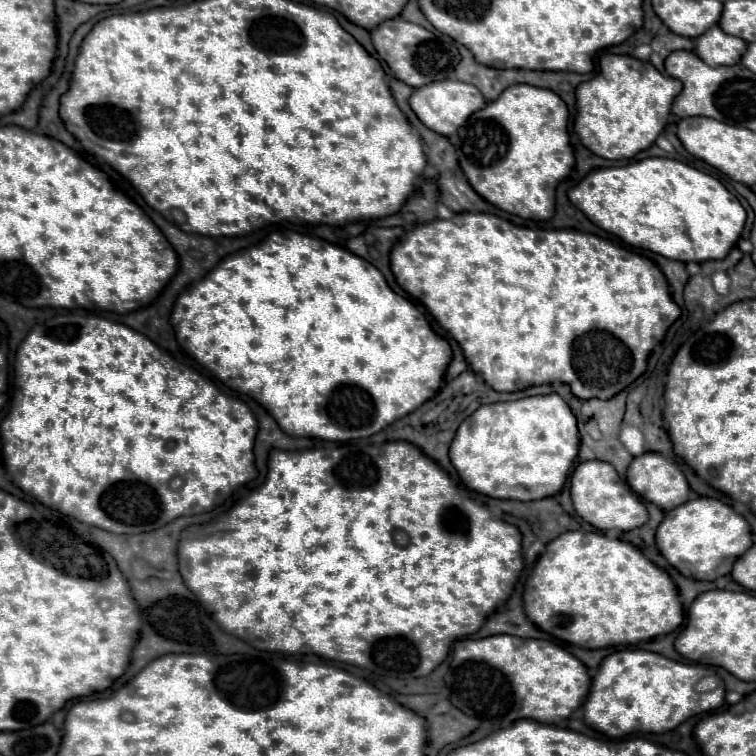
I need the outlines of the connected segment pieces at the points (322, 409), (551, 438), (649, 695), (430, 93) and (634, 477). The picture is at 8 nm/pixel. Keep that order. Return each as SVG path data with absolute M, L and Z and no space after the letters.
M275 232L259 246L253 246L245 252L237 252L223 262L219 262L203 280L199 280L191 290L179 296L175 302L171 324L177 332L179 346L193 356L197 362L201 362L215 378L219 378L225 386L239 393L248 395L261 406L269 410L269 414L277 420L277 424L291 436L307 436L307 438L321 438L333 442L345 442L346 440L359 440L373 436L381 432L391 422L407 416L409 412L417 410L423 402L433 398L437 390L441 388L443 374L453 358L451 346L445 338L441 338L423 312L407 298L395 294L389 284L385 282L383 274L369 264L367 260L355 256L353 252L339 248L335 244L329 244L319 238L303 236L297 232Z
M559 394L529 396L515 402L499 402L491 406L481 406L459 426L455 440L451 444L449 456L457 468L461 480L467 488L501 500L541 500L555 496L563 488L563 478L567 478L573 460L579 454L579 430L577 418Z
M619 650L609 654L601 666L597 676L593 678L591 692L587 696L587 702L583 704L585 710L585 724L607 734L609 738L625 738L631 734L641 734L641 732L655 732L663 734L673 728L677 728L681 722L685 722L691 716L703 714L717 710L725 704L725 686L719 682L715 690L699 692L697 684L703 678L717 676L713 667L703 666L703 664L683 664L675 662L671 658L665 658L661 654L649 652L649 650Z
M441 80L441 82L431 82L427 86L415 88L413 96L409 98L409 104L427 128L431 128L437 134L451 136L457 132L459 126L463 126L463 122L475 110L481 110L485 106L485 98L473 84L465 84L459 80Z
M645 452L641 456L637 456L629 470L627 470L627 482L629 486L647 502L653 502L657 504L661 510L673 510L675 506L681 506L683 502L689 500L689 494L691 494L691 488L683 476L683 472L679 470L679 466L667 458L663 458L661 454L657 452Z

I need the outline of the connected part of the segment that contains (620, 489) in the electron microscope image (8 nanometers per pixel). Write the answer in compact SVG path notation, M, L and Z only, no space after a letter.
M601 460L581 462L575 468L575 472L571 476L571 498L573 498L575 512L585 522L589 522L591 526L595 526L599 530L629 532L633 528L643 526L649 520L649 512L643 506L643 502L639 500L639 496L627 488L627 484L619 478L619 474L615 472L615 468L611 464L601 462Z

